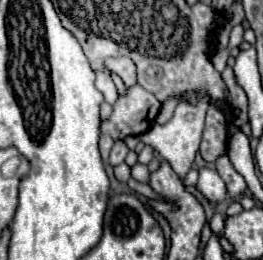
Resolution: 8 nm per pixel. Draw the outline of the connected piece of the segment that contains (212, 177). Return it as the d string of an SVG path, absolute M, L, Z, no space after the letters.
M200 168L200 178L196 188L210 200L210 202L222 202L228 198L228 190L224 180L216 170L210 168Z

